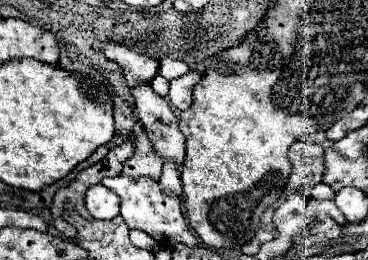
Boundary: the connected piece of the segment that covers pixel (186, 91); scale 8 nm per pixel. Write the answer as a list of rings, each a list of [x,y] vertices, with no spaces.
[[[188,72],[188,74],[172,80],[170,82],[170,92],[168,92],[168,98],[170,98],[172,106],[178,108],[178,110],[188,110],[192,106],[192,90],[198,82],[200,82],[198,72]]]

